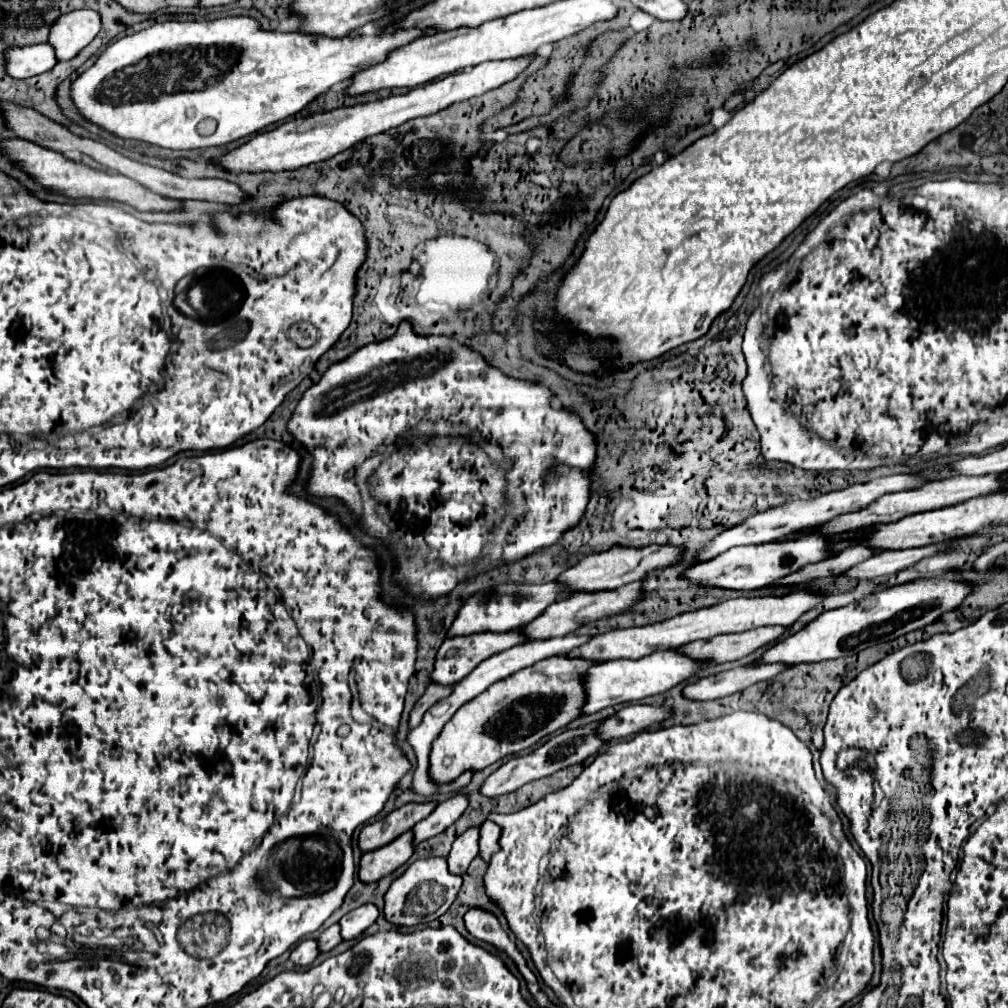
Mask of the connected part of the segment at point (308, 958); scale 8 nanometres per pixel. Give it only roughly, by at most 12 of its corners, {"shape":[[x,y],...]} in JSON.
{"shape":[[303,940],[291,952],[295,966],[309,966],[319,956],[315,940]]}

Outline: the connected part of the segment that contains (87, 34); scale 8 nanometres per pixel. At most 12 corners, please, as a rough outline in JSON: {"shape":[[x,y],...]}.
{"shape":[[73,10],[49,28],[59,62],[71,60],[101,30],[93,10]]}

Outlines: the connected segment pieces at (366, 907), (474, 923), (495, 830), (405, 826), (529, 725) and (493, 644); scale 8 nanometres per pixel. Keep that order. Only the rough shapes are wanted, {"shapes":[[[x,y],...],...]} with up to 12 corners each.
{"shapes":[[[363,904],[339,920],[341,938],[359,938],[379,916]],[[469,910],[465,928],[505,952],[517,966],[532,996],[539,991],[515,942],[491,912]],[[487,820],[479,830],[479,858],[499,850],[501,828]],[[405,804],[359,834],[361,852],[393,842],[435,804]],[[551,656],[463,704],[429,774],[535,746],[583,706],[589,660]],[[475,634],[449,638],[435,654],[433,684],[453,686],[483,660],[525,636]]]}

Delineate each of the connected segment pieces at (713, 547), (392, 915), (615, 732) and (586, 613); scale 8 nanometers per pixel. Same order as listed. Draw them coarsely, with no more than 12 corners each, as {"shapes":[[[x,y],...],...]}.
{"shapes":[[[913,474],[851,484],[759,512],[707,542],[697,562],[765,544],[889,492],[923,486]],[[445,858],[417,860],[385,892],[385,920],[433,922],[449,910],[461,876]],[[631,704],[597,726],[603,742],[621,740],[671,716],[667,706]],[[641,580],[617,590],[573,594],[525,624],[547,640],[619,614],[641,600]]]}

